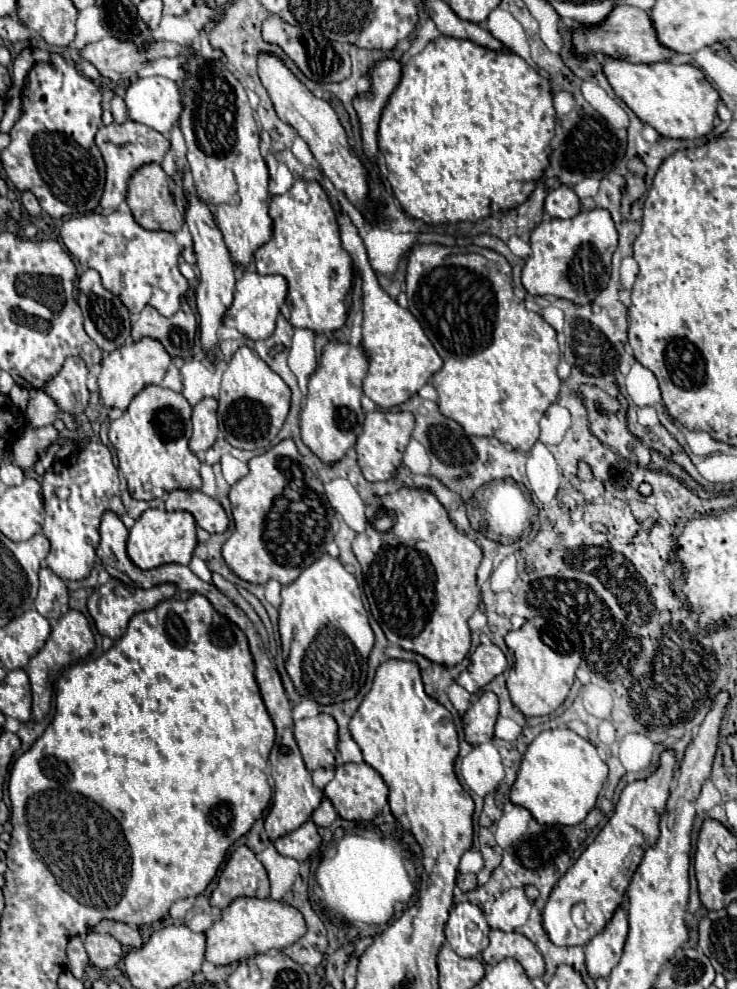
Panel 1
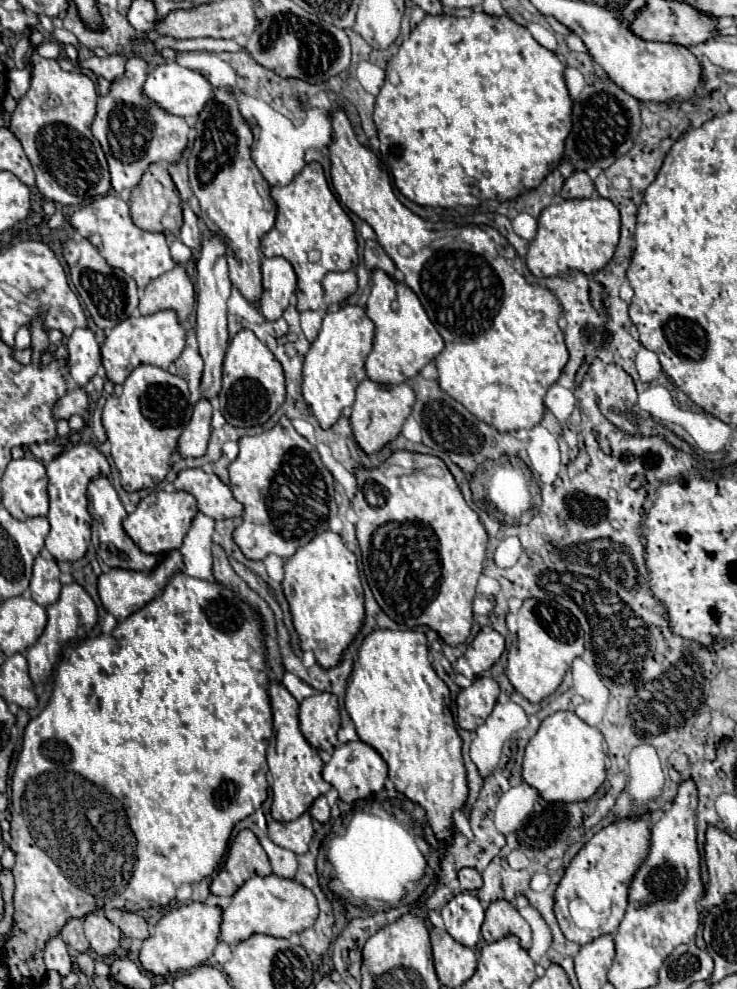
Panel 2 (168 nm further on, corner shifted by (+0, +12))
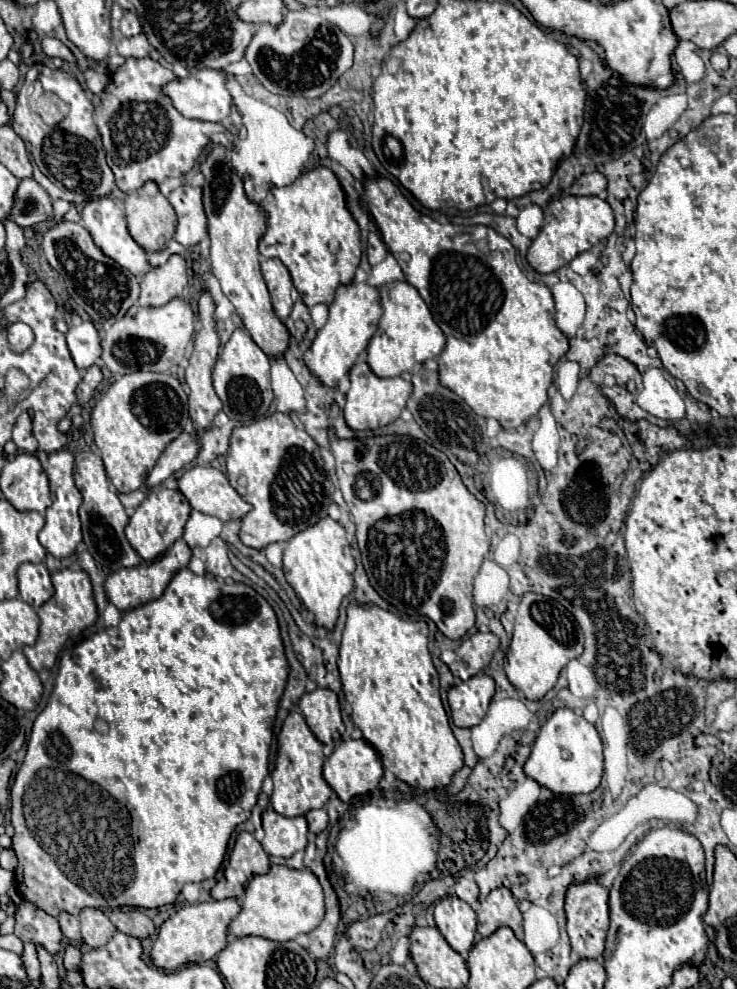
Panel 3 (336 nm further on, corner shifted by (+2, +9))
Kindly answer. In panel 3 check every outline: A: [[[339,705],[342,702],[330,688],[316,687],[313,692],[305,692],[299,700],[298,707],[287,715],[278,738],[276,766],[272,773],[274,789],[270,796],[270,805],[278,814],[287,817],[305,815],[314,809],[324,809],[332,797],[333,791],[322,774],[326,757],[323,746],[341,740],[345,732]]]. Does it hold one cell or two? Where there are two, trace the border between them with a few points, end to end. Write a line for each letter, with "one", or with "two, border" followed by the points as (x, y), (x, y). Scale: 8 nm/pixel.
A: two, border (296, 708), (301, 712), (314, 736), (323, 745)

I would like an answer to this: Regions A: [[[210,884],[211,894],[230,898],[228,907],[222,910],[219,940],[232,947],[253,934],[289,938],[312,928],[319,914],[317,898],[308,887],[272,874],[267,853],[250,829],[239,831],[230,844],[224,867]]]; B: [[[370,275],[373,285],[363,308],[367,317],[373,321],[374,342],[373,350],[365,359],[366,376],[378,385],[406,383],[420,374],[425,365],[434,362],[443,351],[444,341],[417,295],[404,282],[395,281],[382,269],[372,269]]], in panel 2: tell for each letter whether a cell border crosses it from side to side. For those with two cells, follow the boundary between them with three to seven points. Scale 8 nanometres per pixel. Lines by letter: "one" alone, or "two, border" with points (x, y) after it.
A: two, border (271, 874), (269, 873), (266, 876), (255, 874), (251, 876), (230, 898)
B: one

